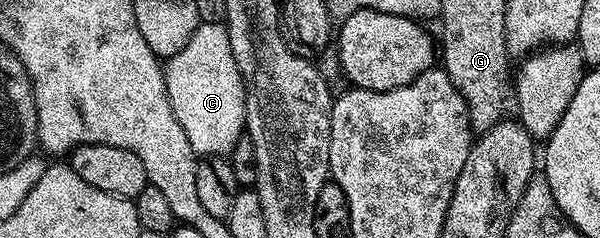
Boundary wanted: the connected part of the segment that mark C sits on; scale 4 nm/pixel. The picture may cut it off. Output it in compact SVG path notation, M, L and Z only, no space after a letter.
M199 21L192 40L176 56L165 59L164 73L172 112L176 112L176 120L180 120L194 153L208 158L231 154L246 129L246 89L225 25Z

